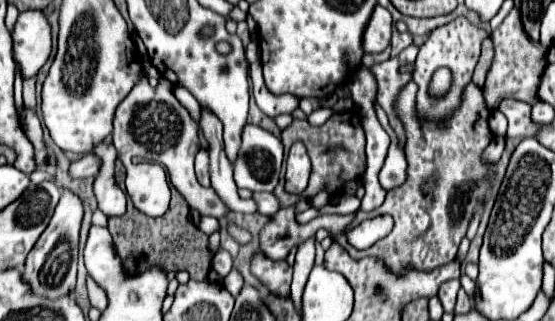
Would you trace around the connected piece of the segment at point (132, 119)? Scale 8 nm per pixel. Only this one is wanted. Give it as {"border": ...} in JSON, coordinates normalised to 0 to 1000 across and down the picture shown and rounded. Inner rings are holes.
{"border":[[[259,240],[245,271],[231,290],[231,302],[213,327],[205,358],[205,458],[213,470],[213,495],[231,514],[241,489],[259,502],[285,502],[306,545],[310,576],[332,607],[339,639],[364,670],[378,670],[389,682],[407,676],[414,657],[404,645],[404,626],[389,614],[382,589],[364,583],[353,564],[353,539],[346,526],[350,489],[360,470],[360,396],[357,377],[332,346],[332,327],[314,302],[310,259],[303,246],[288,246],[285,271],[270,271],[267,246]]]}

